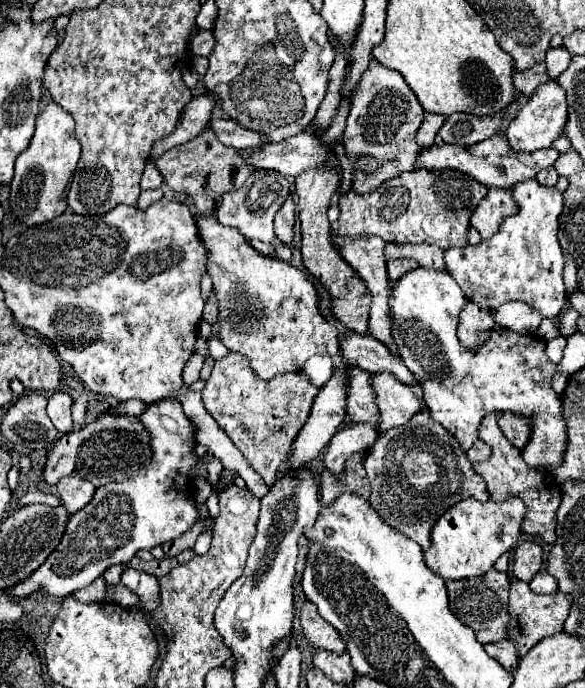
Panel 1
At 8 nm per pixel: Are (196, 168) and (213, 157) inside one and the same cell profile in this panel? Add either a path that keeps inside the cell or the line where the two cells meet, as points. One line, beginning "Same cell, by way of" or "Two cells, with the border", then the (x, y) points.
Same cell, by way of (202, 161)

